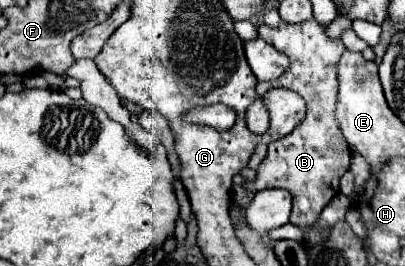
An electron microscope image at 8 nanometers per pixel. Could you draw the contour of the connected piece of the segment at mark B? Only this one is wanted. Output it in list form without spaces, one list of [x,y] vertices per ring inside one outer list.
[[[308,19],[300,25],[280,25],[276,29],[260,25],[258,31],[264,41],[274,43],[278,51],[284,51],[290,57],[290,69],[274,83],[258,83],[256,91],[266,93],[272,87],[296,91],[306,99],[308,111],[306,119],[290,135],[268,145],[268,155],[258,167],[256,181],[246,183],[246,187],[250,191],[262,191],[270,187],[288,189],[294,197],[290,223],[304,231],[310,231],[308,247],[312,247],[314,243],[324,243],[326,239],[330,239],[330,227],[318,227],[316,221],[322,209],[340,191],[340,177],[348,171],[352,159],[350,147],[338,127],[338,121],[334,119],[338,95],[338,59],[342,57],[346,47],[342,41],[328,39],[324,27],[314,19]]]

